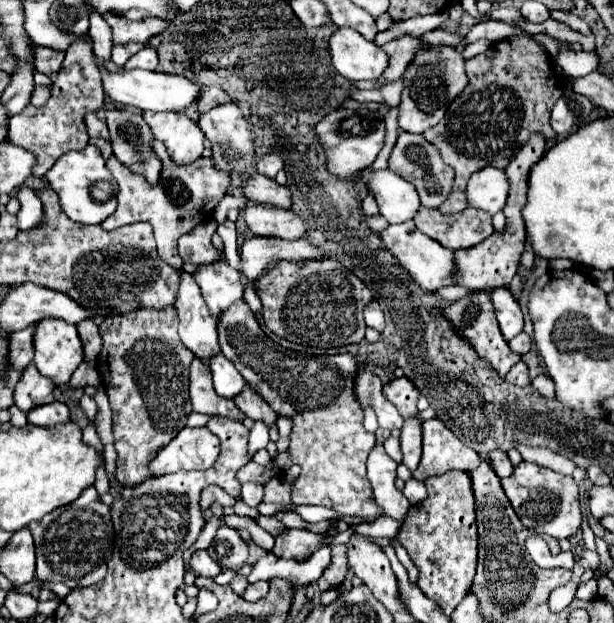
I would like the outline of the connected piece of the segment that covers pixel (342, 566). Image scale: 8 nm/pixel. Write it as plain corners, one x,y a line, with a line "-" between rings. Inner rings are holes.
335,544
331,546
331,564
327,568
327,576
331,582
319,582
319,590
331,590
341,586
341,580
347,576
347,546
345,544

